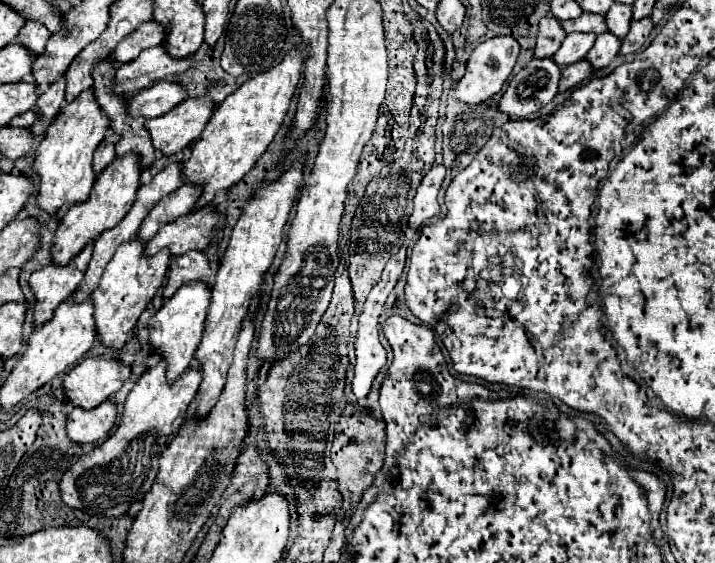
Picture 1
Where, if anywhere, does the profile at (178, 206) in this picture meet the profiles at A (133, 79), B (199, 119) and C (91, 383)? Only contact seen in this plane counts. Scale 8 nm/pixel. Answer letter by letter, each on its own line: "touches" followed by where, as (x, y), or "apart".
A: apart
B: apart
C: apart

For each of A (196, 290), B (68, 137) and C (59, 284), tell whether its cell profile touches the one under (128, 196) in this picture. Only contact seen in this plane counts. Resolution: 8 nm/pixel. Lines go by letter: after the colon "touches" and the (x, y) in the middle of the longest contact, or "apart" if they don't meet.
A: apart
B: touches (86, 198)
C: touches (74, 256)

